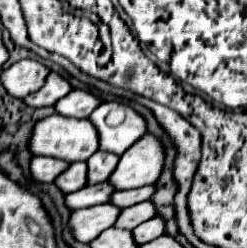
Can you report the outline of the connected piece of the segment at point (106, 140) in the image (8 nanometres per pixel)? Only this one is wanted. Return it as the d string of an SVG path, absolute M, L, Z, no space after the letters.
M117 101L99 105L89 115L89 121L93 121L99 133L99 149L107 153L121 155L133 145L133 141L145 135L145 119Z

